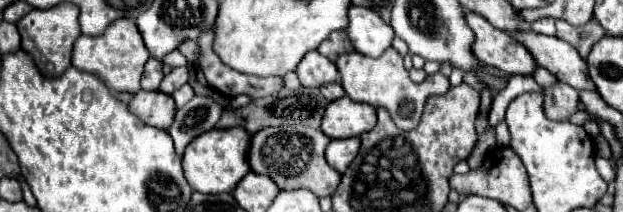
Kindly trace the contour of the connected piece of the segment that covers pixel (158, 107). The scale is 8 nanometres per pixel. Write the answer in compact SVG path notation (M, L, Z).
M139 90L133 96L133 100L129 102L129 110L137 118L141 118L145 124L167 130L173 124L177 106L175 106L173 96L169 96L169 94L163 94L159 90L155 90L155 92Z

